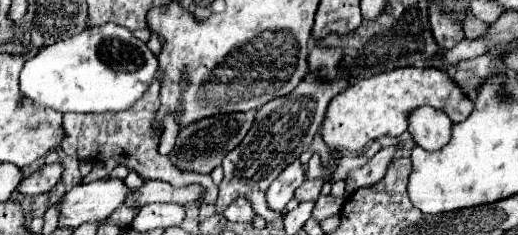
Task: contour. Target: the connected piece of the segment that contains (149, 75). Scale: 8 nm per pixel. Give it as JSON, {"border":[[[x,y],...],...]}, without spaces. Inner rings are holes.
{"border":[[[106,23],[102,27],[88,27],[82,33],[44,47],[36,57],[26,61],[20,71],[20,89],[36,105],[52,107],[60,113],[120,113],[130,109],[150,87],[158,71],[158,57],[148,45],[134,37],[134,33],[122,25]]]}

